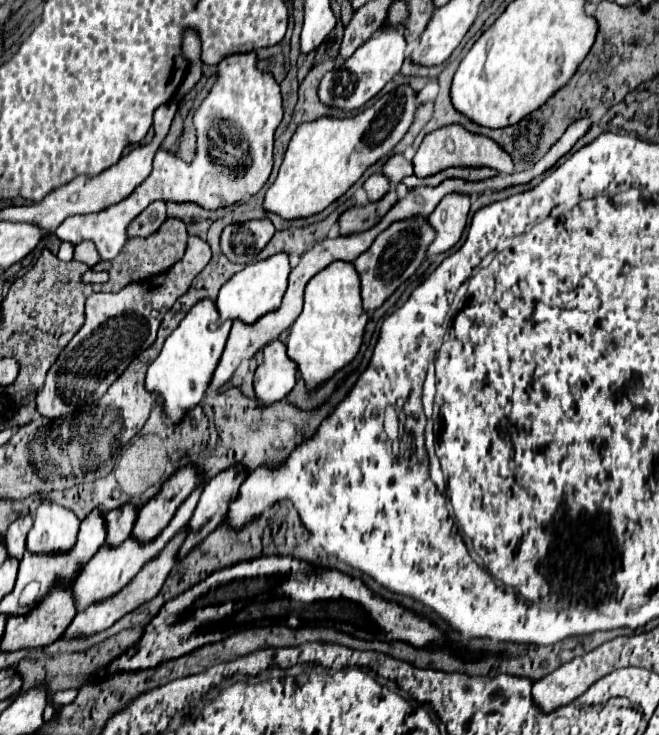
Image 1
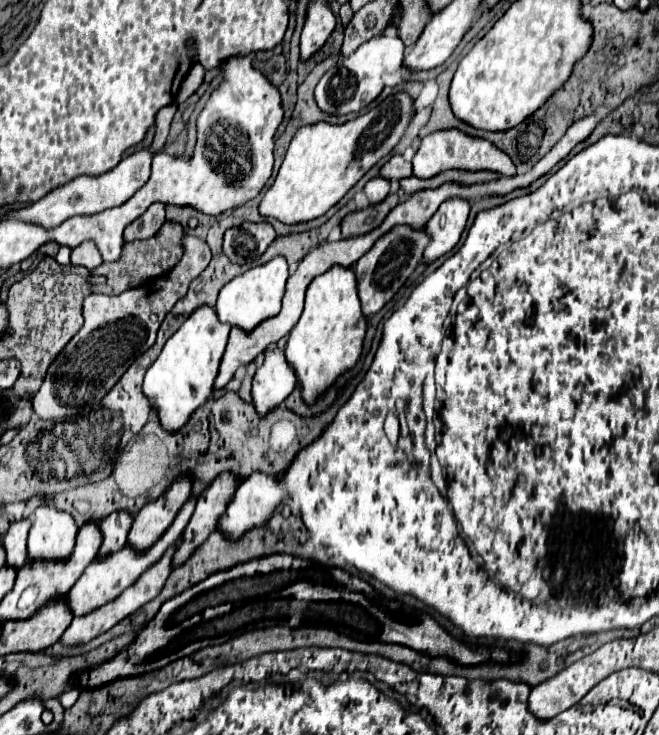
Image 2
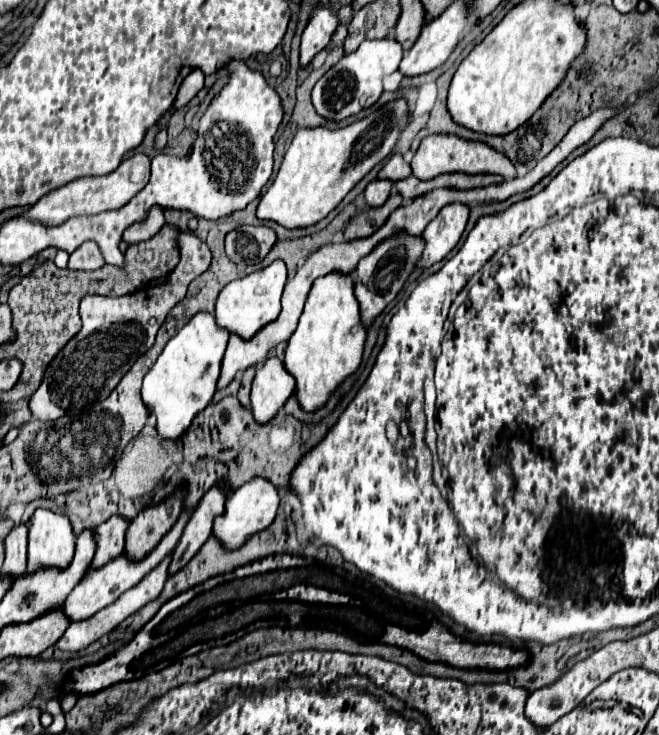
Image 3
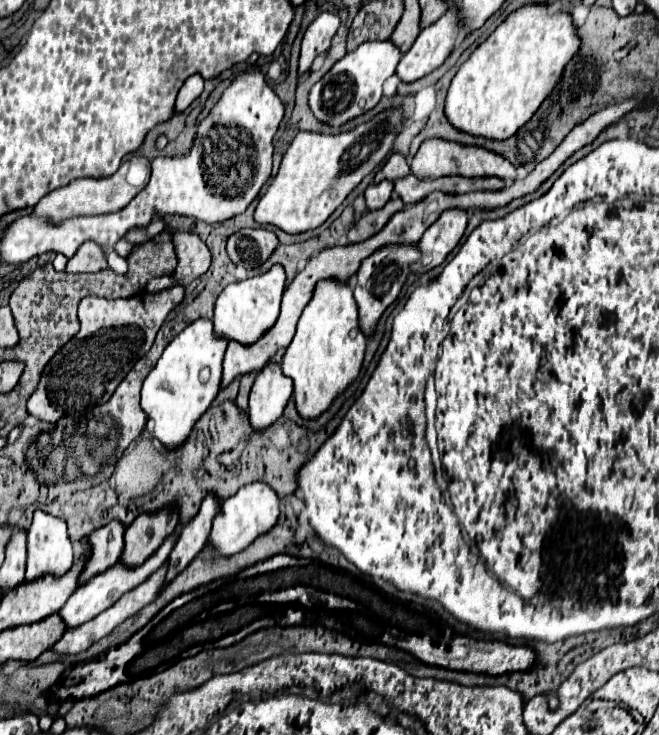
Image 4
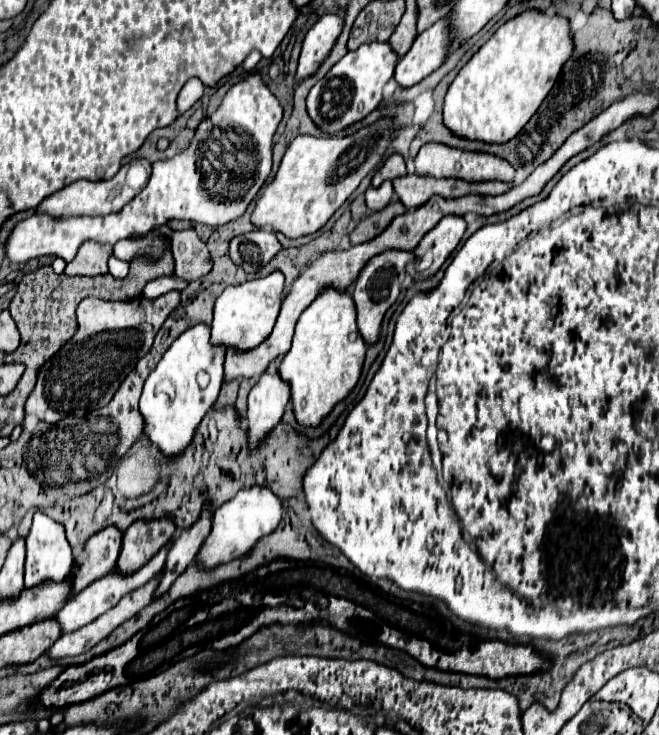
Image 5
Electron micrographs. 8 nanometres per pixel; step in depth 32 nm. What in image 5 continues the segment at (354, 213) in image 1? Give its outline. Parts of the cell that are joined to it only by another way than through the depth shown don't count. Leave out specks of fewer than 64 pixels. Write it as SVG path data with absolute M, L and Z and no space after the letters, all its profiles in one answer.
M394 200L394 202L390 202L384 210L374 212L374 214L362 218L360 224L350 232L352 246L364 244L364 242L372 240L376 234L384 232L384 228L386 228L396 216L400 216L400 212L406 212L406 208L400 204L400 200Z

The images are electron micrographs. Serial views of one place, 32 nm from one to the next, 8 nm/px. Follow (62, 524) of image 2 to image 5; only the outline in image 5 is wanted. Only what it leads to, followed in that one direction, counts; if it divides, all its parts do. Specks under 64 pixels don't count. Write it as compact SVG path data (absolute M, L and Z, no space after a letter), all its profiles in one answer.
M44 512L34 514L32 530L26 538L26 570L24 570L24 588L36 588L44 582L60 582L68 576L72 568L72 548L66 540L62 524L48 518Z

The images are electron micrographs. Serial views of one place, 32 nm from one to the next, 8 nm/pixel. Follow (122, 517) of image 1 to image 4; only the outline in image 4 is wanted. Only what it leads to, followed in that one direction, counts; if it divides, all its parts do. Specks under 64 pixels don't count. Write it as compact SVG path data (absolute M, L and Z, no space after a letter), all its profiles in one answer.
M116 520L102 526L90 534L88 544L92 544L92 556L88 558L88 564L84 564L84 572L80 572L78 584L86 584L92 580L92 576L98 576L118 562L124 548L124 526Z

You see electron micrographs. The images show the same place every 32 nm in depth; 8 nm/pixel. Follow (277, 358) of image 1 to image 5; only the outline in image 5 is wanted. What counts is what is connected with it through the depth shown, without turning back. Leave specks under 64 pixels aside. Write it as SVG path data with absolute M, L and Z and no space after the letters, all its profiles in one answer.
M270 370L270 372L264 372L258 380L258 384L252 388L250 396L248 396L248 414L246 414L246 420L248 420L248 448L250 450L256 450L260 448L260 444L268 438L268 434L272 432L272 428L282 420L282 414L284 414L284 408L290 400L290 388L288 384L284 384L278 376L278 372Z

